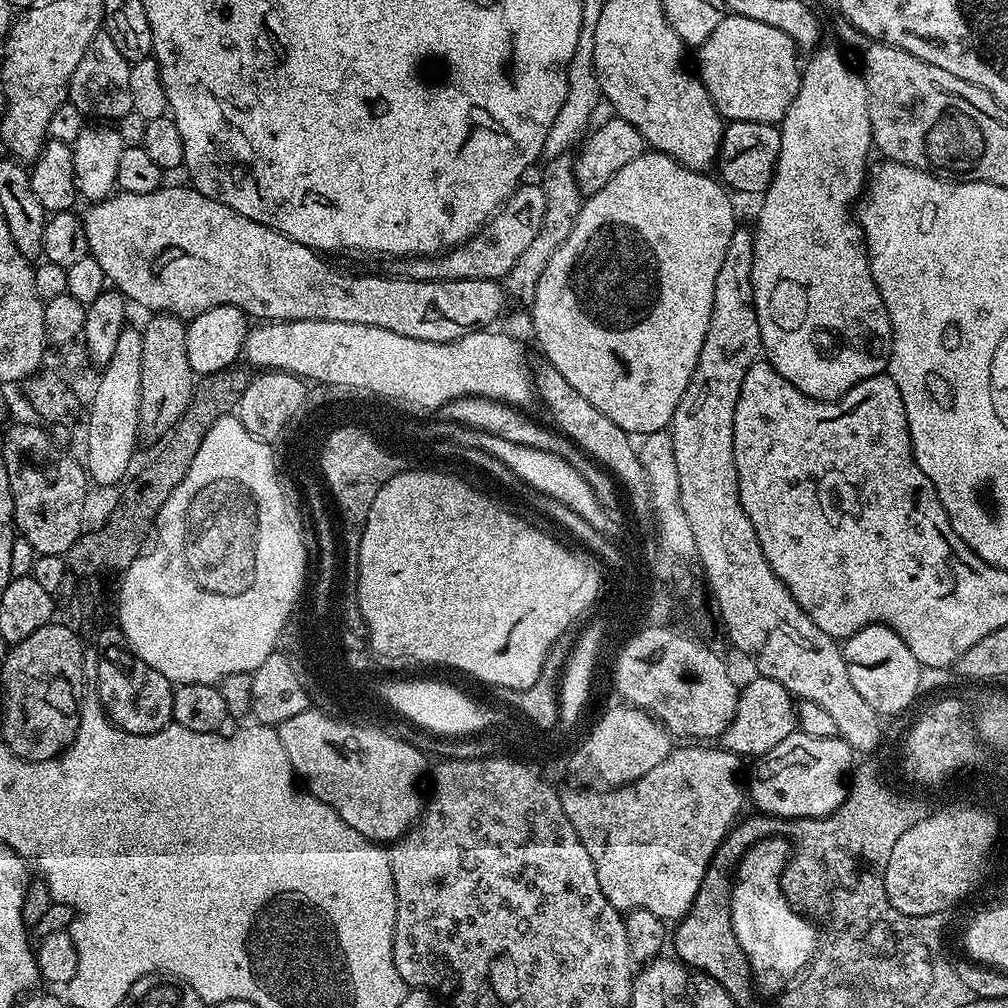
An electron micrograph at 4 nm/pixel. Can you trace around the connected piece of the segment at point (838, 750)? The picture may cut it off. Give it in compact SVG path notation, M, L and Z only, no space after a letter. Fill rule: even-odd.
M799 730L791 732L774 750L759 757L746 780L746 792L761 813L781 818L828 816L842 806L846 777L853 771L854 753L839 736L812 737ZM845 775L845 776L844 776Z

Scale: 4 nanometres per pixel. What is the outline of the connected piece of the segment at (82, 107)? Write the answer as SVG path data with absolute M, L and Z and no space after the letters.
M101 30L86 46L86 54L82 54L82 62L78 62L78 70L74 70L74 78L68 87L68 99L85 118L96 122L117 122L132 111L130 98L130 70L132 64L114 46L114 38Z

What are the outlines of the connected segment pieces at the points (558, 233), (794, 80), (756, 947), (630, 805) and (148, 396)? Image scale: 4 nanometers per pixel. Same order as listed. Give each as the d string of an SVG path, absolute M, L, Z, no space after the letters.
M565 154L547 161L548 181L543 181L542 187L548 194L548 209L544 215L542 230L530 242L522 258L514 262L514 266L506 277L506 292L509 297L512 296L518 303L524 306L531 305L534 294L538 290L538 282L542 279L542 270L546 270L546 262L554 258L554 250L566 242L570 230L574 230L574 222L578 222L580 205L582 203L582 193L579 186L576 185L576 166L571 155Z
M725 15L718 30L700 45L695 67L701 82L725 121L745 120L776 124L784 119L790 102L800 89L801 61L796 61L798 49L782 30L754 22L754 18Z
M764 837L750 848L737 864L731 896L731 925L739 945L747 954L752 977L757 989L778 994L792 978L792 972L806 960L816 955L814 932L796 918L793 908L786 902L779 880L791 855L791 843L785 837Z
M676 746L673 747L672 753L666 759L658 762L658 766L654 766L654 770L642 774L640 778L632 780L628 784L621 784L619 788L593 790L588 786L575 786L576 788L570 789L568 793L565 791L561 795L562 810L566 814L566 818L570 818L570 826L574 826L578 838L582 838L582 846L586 846L586 854L590 854L590 862L594 862L594 874L598 874L598 886L602 886L602 894L606 894L610 906L614 906L622 914L632 912L635 908L650 910L650 914L658 914L658 918L662 918L666 922L679 922L688 913L698 894L698 886L702 886L702 878L710 866L710 858L727 836L729 828L737 823L738 817L741 815L740 807L743 806L744 800L746 804L745 789L742 787L741 781L740 784L736 781L736 775L740 772L740 764L742 764L741 757L720 746L717 748L680 748L680 746Z
M156 314L148 325L143 325L142 338L142 398L140 399L140 431L159 441L167 437L182 418L192 397L194 373L190 358L186 358L185 321L171 314Z

